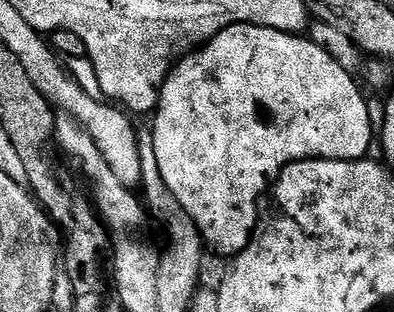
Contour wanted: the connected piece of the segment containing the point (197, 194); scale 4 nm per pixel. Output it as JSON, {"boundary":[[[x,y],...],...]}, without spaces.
{"boundary":[[[236,23],[225,31],[219,31],[203,47],[197,47],[195,51],[185,55],[172,68],[160,90],[160,100],[154,112],[156,120],[150,124],[154,137],[154,154],[158,157],[158,169],[162,169],[162,181],[166,181],[166,185],[170,185],[170,193],[174,193],[175,206],[181,207],[179,210],[194,224],[207,250],[209,247],[220,255],[232,257],[248,243],[258,225],[256,202],[263,195],[265,198],[266,192],[280,178],[280,171],[286,164],[296,163],[299,159],[354,160],[365,158],[369,154],[368,150],[372,147],[372,115],[368,112],[368,103],[364,100],[359,85],[352,79],[355,79],[353,72],[342,69],[342,65],[338,65],[338,61],[334,61],[334,57],[330,57],[330,53],[312,42],[311,38],[300,33],[259,27],[253,23]]]}

